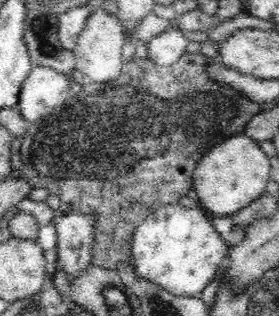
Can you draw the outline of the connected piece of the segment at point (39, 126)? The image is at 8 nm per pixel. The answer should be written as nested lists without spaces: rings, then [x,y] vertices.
[[[184,53],[174,64],[157,65],[150,59],[138,58],[135,56],[129,62],[123,63],[120,76],[113,78],[106,83],[92,83],[86,81],[81,91],[76,95],[71,95],[64,105],[57,111],[53,111],[42,117],[38,121],[30,122],[30,126],[25,130],[24,136],[21,138],[20,160],[22,165],[19,167],[19,175],[17,178],[25,180],[33,188],[46,188],[50,193],[59,197],[59,208],[64,213],[74,211],[76,213],[92,214],[96,219],[94,224],[94,240],[92,240],[92,264],[98,268],[106,270],[117,270],[120,262],[133,265],[132,260],[132,240],[130,240],[134,230],[144,222],[144,219],[156,212],[160,206],[168,206],[172,202],[178,202],[182,196],[186,196],[186,192],[190,192],[192,188],[192,176],[194,176],[194,168],[204,154],[206,154],[213,146],[218,146],[221,142],[228,140],[231,136],[242,133],[246,124],[261,112],[261,105],[251,102],[250,98],[236,93],[236,89],[220,85],[216,79],[212,79],[206,71],[208,64],[208,56],[203,53]]]

